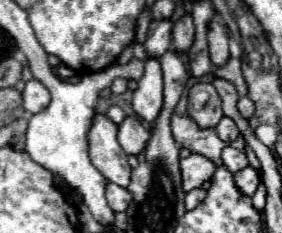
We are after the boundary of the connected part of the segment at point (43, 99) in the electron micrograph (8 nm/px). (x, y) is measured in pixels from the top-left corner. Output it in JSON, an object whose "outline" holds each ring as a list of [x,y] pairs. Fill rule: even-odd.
{"outline":[[[36,79],[26,81],[26,87],[22,91],[22,105],[26,111],[30,111],[30,113],[42,111],[48,105],[48,99],[50,99],[48,89],[40,81],[36,81]]]}

